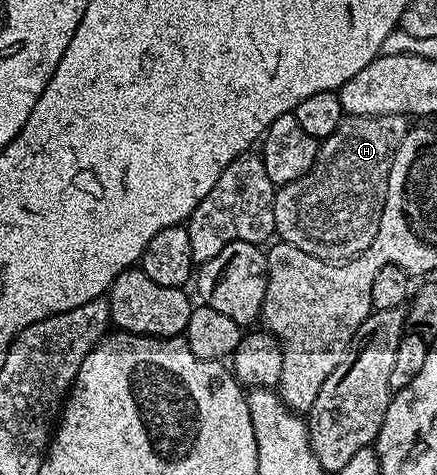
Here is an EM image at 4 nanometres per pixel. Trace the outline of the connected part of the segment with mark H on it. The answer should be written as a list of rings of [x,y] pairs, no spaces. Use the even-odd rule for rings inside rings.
[[[350,115],[347,116],[338,125],[338,129],[334,129],[334,133],[330,133],[330,137],[326,137],[320,143],[320,155],[316,158],[316,163],[308,174],[303,175],[301,179],[295,179],[289,183],[283,184],[276,192],[276,200],[274,201],[274,225],[276,226],[275,234],[279,236],[285,243],[292,243],[298,249],[302,249],[302,253],[310,253],[319,259],[327,259],[329,261],[343,261],[345,259],[353,259],[356,255],[361,255],[368,246],[374,241],[374,237],[378,233],[378,221],[382,217],[382,209],[386,201],[386,193],[388,192],[388,174],[392,168],[392,162],[396,156],[396,151],[402,145],[402,141],[406,137],[406,133],[410,130],[410,119],[406,115]]]

